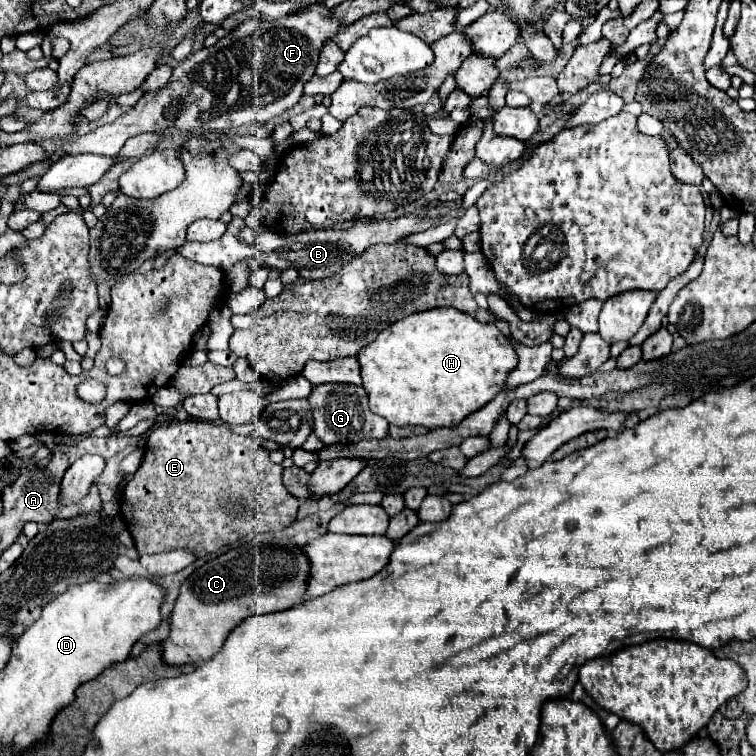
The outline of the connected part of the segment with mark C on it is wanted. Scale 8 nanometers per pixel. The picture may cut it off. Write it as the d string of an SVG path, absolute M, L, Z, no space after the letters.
M292 537L270 539L266 543L256 543L252 547L236 547L204 563L180 587L180 595L176 599L176 605L170 617L170 635L164 641L164 653L162 653L164 661L168 665L186 665L186 663L200 665L202 661L208 661L222 649L230 631L246 617L260 615L260 613L286 611L294 605L300 605L304 601L308 579L310 579L310 561L304 555L302 547L298 547L292 541Z

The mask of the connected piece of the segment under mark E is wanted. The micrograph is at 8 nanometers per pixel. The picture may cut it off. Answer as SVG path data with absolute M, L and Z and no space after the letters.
M178 421L154 427L146 441L140 469L124 487L120 503L128 531L140 555L186 549L196 557L218 551L248 533L276 533L294 523L300 501L284 487L282 467L272 463L268 451L248 435L238 435L226 423Z

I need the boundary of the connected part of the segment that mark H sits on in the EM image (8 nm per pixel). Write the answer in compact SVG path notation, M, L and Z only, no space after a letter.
M440 307L438 311L424 311L422 315L410 315L410 319L402 319L402 321L390 325L386 331L382 331L378 335L378 339L374 339L374 343L362 347L362 351L358 353L358 363L362 367L362 381L364 381L362 387L366 389L368 399L370 399L370 411L384 417L390 425L398 425L398 427L420 425L420 427L426 427L426 429L438 429L438 427L458 427L462 419L466 419L470 413L484 407L496 393L500 393L506 385L508 373L518 365L518 355L516 355L514 347L510 345L510 341L506 339L506 335L494 323L486 325L486 323L480 323L474 317L466 315L466 313L460 313L458 309Z

